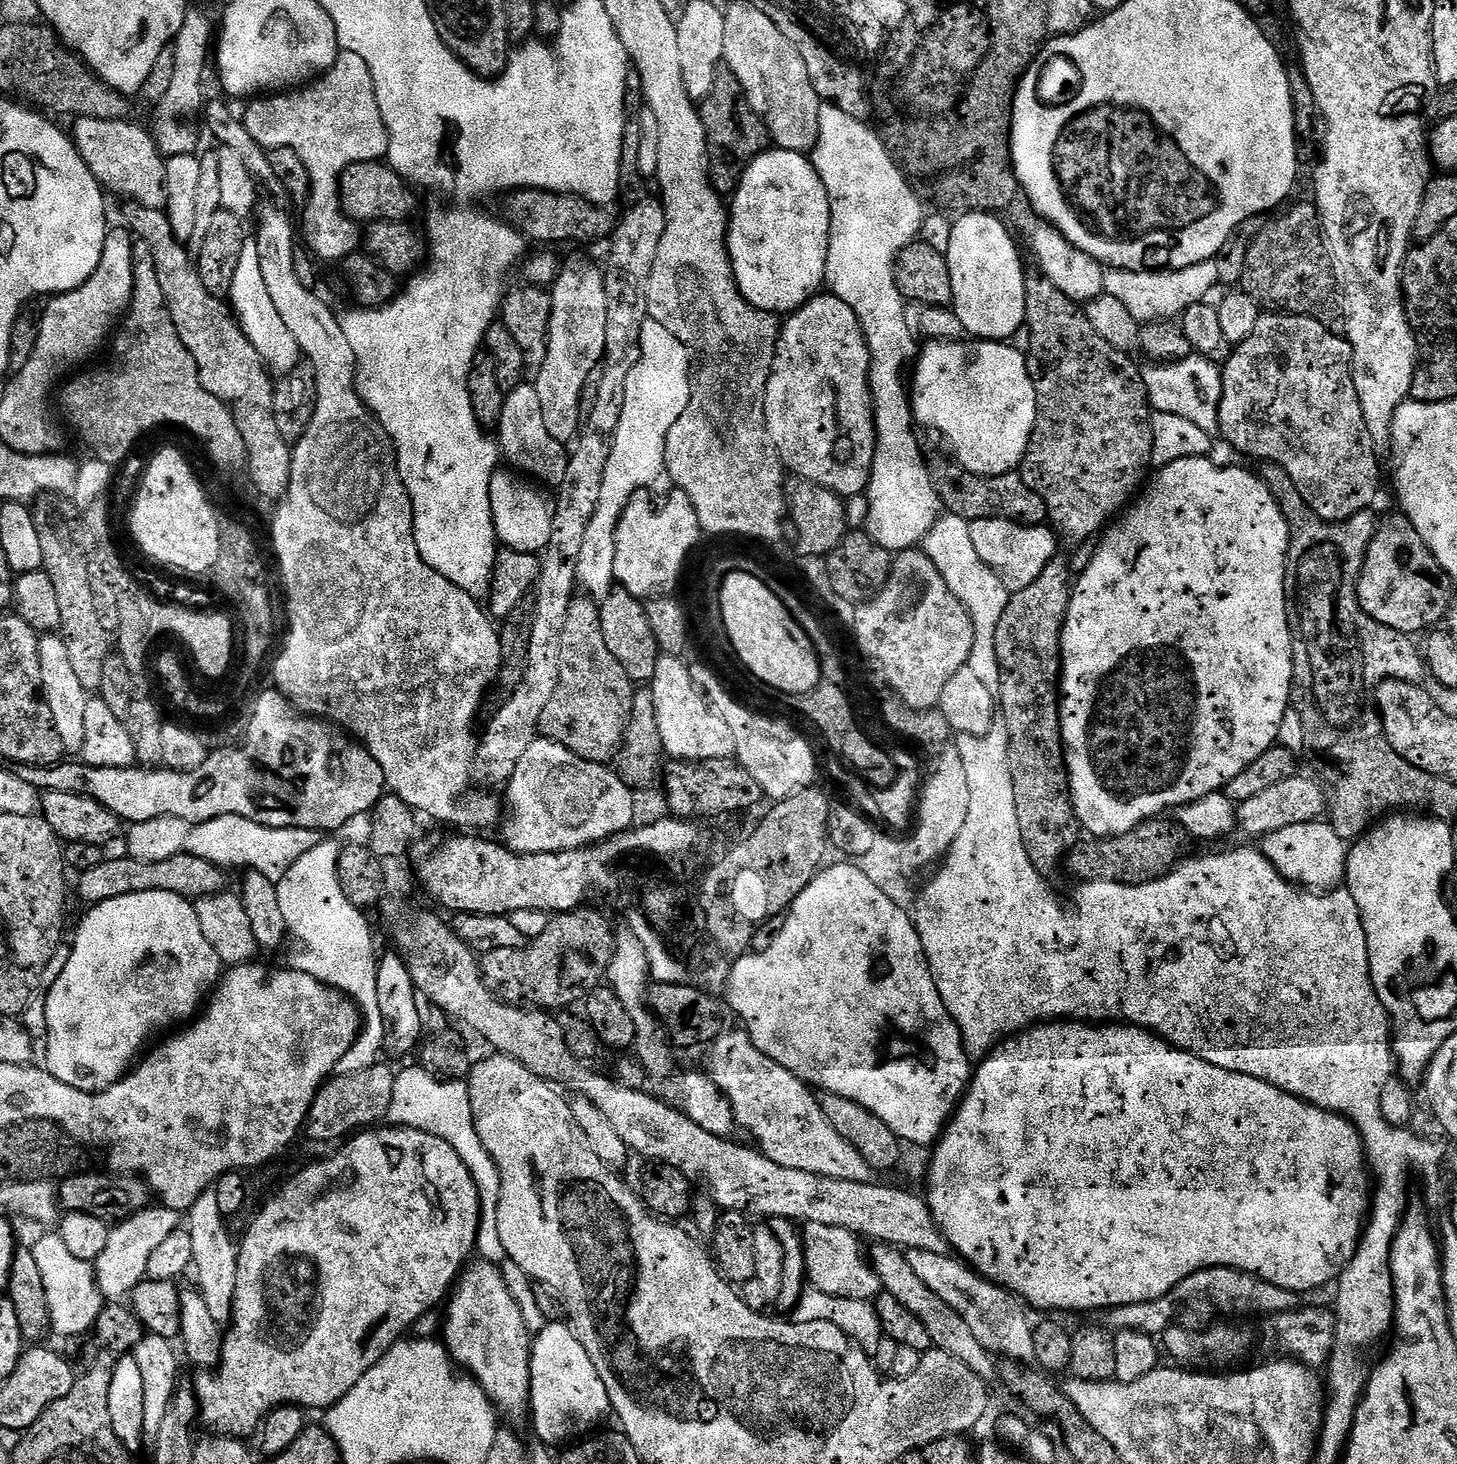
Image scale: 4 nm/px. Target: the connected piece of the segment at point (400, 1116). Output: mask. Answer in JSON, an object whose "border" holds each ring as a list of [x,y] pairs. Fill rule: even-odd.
{"border":[[[422,1066],[400,1070],[396,1075],[394,1098],[391,1099],[387,1121],[395,1127],[422,1130],[434,1134],[450,1143],[471,1170],[475,1185],[480,1190],[482,1209],[481,1226],[476,1239],[477,1255],[485,1262],[501,1265],[507,1261],[502,1245],[501,1230],[498,1228],[498,1210],[503,1200],[501,1172],[490,1152],[482,1144],[473,1118],[473,1106],[467,1083],[463,1081],[440,1081]]]}

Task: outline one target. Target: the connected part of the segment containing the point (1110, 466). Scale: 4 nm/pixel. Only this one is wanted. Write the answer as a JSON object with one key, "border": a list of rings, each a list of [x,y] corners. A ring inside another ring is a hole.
{"border":[[[1029,275],[1027,281],[1026,332],[1032,335],[1032,349],[1027,349],[1026,359],[1036,387],[1036,428],[1028,453],[1024,455],[1022,475],[1026,486],[1046,502],[1051,527],[1061,537],[1088,540],[1091,536],[1099,537],[1141,491],[1149,475],[1148,468],[1153,467],[1154,409],[1148,400],[1141,365],[1136,365],[1129,353],[1120,352],[1110,346],[1106,338],[1100,337],[1098,330],[1090,326],[1087,311],[1076,301],[1066,298],[1047,276]]]}

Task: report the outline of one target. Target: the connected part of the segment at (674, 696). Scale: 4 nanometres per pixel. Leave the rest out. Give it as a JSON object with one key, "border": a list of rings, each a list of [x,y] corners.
{"border":[[[661,655],[658,670],[650,681],[665,753],[676,762],[708,762],[735,757],[735,734],[709,704],[704,692],[697,687],[693,669],[688,669],[684,662],[678,656]]]}

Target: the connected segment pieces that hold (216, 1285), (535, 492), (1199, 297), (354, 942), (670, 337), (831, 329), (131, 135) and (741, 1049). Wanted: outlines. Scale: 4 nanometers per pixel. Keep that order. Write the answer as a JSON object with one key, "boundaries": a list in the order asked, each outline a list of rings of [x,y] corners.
{"boundaries":[[[[209,1190],[187,1213],[186,1230],[192,1235],[194,1246],[194,1273],[200,1279],[198,1290],[202,1298],[206,1298],[206,1307],[209,1308],[214,1322],[221,1326],[231,1325],[234,1319],[236,1306],[236,1288],[240,1278],[240,1253],[237,1241],[232,1241],[228,1233],[229,1221],[222,1214],[218,1206],[215,1191]]],[[[496,471],[490,482],[490,506],[496,527],[496,539],[505,549],[514,552],[543,553],[551,542],[553,505],[548,505],[547,498],[539,492],[541,489],[535,483],[529,482],[515,471],[507,471]]],[[[1216,260],[1198,262],[1198,266],[1183,268],[1177,272],[1127,272],[1121,268],[1109,268],[1104,273],[1104,290],[1118,298],[1130,314],[1141,322],[1168,322],[1183,317],[1187,308],[1201,303],[1215,284],[1221,283],[1220,265]]],[[[335,839],[322,840],[316,844],[313,850],[304,854],[291,871],[277,883],[277,888],[279,890],[279,905],[282,909],[282,916],[286,919],[288,933],[306,948],[297,954],[294,964],[292,964],[293,969],[310,974],[311,977],[318,978],[319,981],[330,985],[331,988],[343,992],[345,996],[355,1001],[363,1016],[361,1034],[351,1050],[343,1056],[339,1066],[339,1071],[346,1074],[372,1068],[373,1065],[379,1063],[384,1049],[387,1024],[381,1014],[380,1001],[378,1000],[380,950],[376,948],[374,934],[369,920],[365,917],[367,916],[365,911],[354,906],[342,888],[340,876],[342,846],[332,840]]],[[[648,319],[642,328],[639,364],[626,382],[622,418],[604,472],[600,501],[586,532],[577,568],[583,591],[597,602],[603,602],[616,586],[613,566],[617,558],[616,530],[634,494],[653,491],[667,495],[671,491],[671,476],[665,460],[666,438],[678,418],[688,411],[691,397],[691,356],[666,326]]],[[[817,294],[800,309],[793,312],[783,321],[780,329],[780,340],[776,343],[776,357],[772,363],[772,373],[766,386],[766,422],[770,430],[770,438],[774,438],[774,446],[784,460],[784,467],[793,477],[809,480],[818,486],[828,488],[838,493],[842,498],[856,496],[867,489],[872,481],[872,463],[876,457],[876,419],[872,409],[872,387],[870,386],[870,370],[872,369],[872,351],[868,345],[868,338],[864,334],[864,327],[842,298],[831,294]]],[[[81,116],[75,121],[76,129],[71,129],[70,135],[76,141],[76,148],[87,162],[88,169],[109,193],[129,196],[129,201],[144,208],[163,209],[170,200],[165,157],[153,139],[153,133],[132,123]]],[[[725,1031],[711,1045],[712,1080],[724,1091],[724,1096],[736,1115],[737,1125],[745,1128],[770,1162],[790,1170],[806,1170],[806,1174],[822,1174],[846,1182],[871,1184],[874,1169],[870,1162],[826,1118],[817,1093],[794,1073],[771,1060],[748,1037],[747,1031]]]]}

